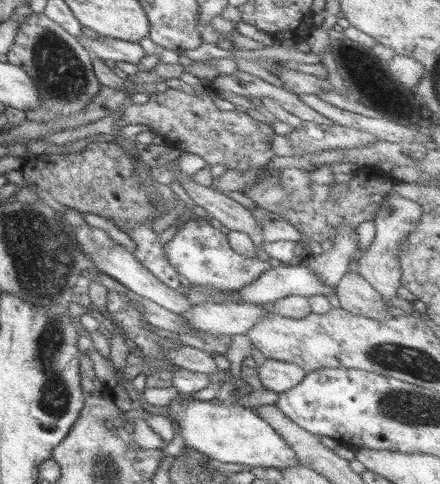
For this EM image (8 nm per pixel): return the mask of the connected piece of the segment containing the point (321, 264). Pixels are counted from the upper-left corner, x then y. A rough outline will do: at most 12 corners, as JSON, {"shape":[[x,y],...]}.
{"shape":[[340,227],[333,249],[312,256],[308,266],[336,288],[358,252],[354,229]]}

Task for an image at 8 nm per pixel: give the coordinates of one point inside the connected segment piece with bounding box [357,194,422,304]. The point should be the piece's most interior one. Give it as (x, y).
(380, 266)

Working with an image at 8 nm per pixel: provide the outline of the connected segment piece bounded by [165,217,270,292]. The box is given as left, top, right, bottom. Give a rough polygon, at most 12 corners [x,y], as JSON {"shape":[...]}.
{"shape":[[191,218],[166,258],[196,286],[232,292],[270,264]]}

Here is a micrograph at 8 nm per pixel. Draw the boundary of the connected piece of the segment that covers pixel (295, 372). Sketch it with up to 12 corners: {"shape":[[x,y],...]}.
{"shape":[[272,359],[256,369],[262,386],[278,394],[307,374],[297,364]]}

